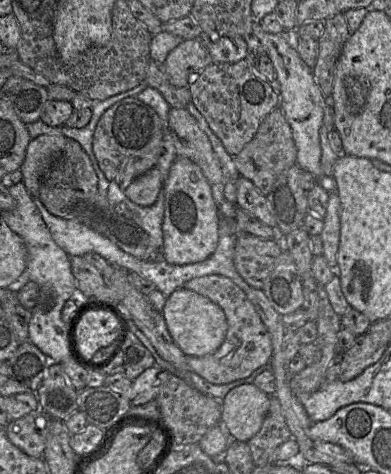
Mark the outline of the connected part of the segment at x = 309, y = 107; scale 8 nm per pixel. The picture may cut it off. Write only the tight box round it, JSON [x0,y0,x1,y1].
[252,21,327,178]

